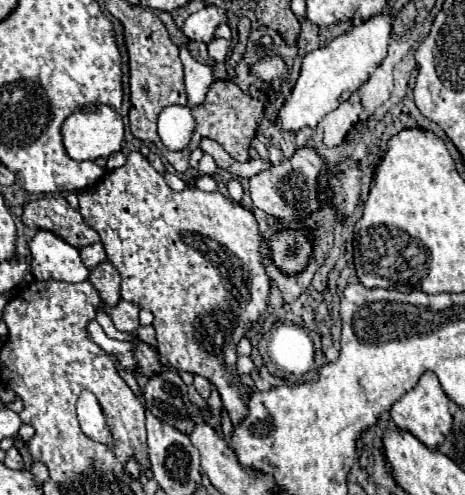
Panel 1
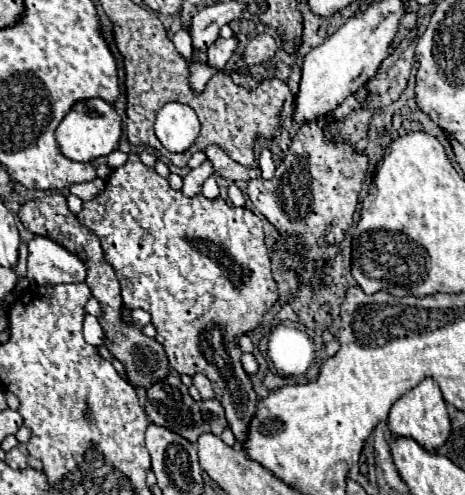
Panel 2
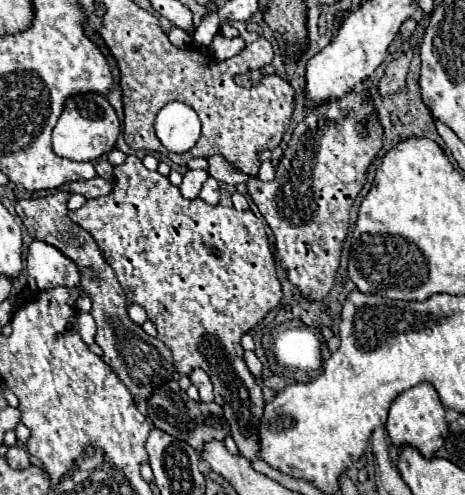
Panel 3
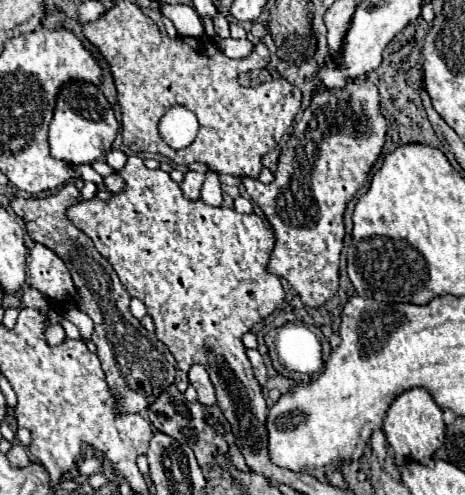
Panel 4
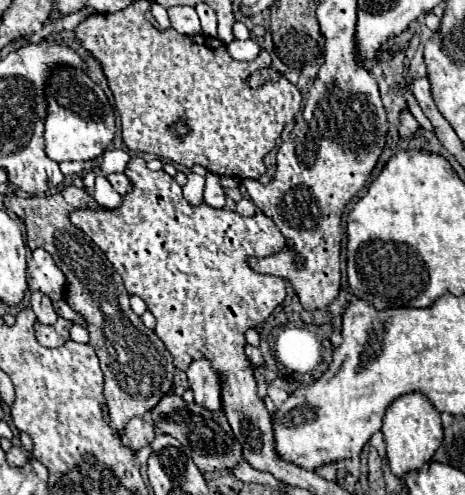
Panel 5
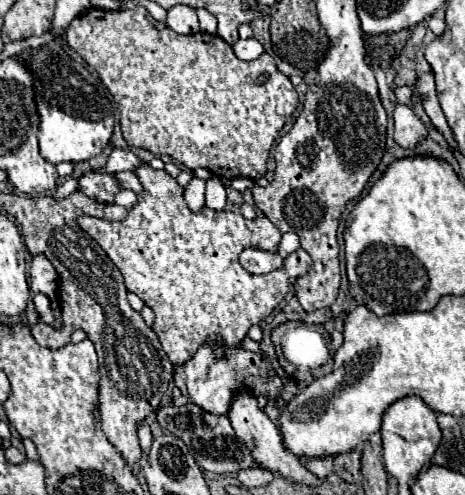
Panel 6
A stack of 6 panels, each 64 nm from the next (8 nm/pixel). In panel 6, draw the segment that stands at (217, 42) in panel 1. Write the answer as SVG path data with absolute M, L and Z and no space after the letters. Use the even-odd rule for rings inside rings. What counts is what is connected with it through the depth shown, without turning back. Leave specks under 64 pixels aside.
M248 38L248 40L238 40L234 46L234 54L240 58L240 60L256 60L262 52L264 52L264 48L262 48L262 44L258 42L258 40L254 40L254 38Z

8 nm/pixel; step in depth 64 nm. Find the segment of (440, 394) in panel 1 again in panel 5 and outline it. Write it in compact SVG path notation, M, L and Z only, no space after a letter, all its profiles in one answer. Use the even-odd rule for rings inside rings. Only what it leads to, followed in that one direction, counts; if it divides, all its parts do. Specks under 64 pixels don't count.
M422 392L404 394L388 406L382 424L382 434L386 440L386 454L390 468L398 478L402 478L402 474L410 470L420 470L424 464L428 464L444 440L440 412L432 406L432 402Z

